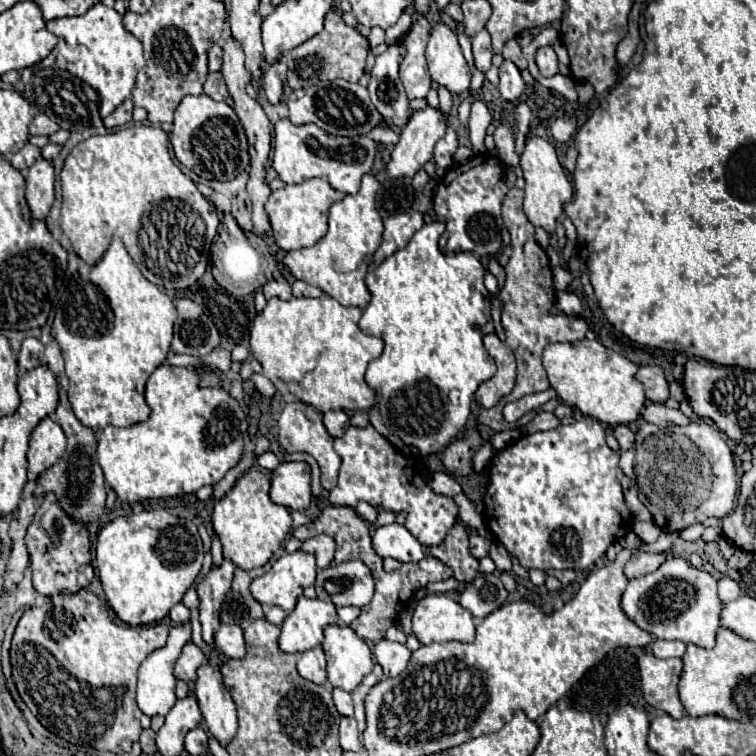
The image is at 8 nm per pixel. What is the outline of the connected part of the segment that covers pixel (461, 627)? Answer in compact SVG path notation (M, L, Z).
M425 595L413 613L413 635L423 645L475 639L475 621L467 609L447 595Z

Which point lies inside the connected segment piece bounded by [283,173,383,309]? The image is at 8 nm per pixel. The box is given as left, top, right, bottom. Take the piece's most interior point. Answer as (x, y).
(337, 263)

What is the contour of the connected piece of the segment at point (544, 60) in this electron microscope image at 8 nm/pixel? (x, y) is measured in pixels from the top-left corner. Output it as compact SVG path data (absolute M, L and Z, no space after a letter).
M551 45L547 47L541 47L537 51L537 67L539 67L539 73L543 77L553 77L559 73L559 63L557 63L557 55L553 51Z

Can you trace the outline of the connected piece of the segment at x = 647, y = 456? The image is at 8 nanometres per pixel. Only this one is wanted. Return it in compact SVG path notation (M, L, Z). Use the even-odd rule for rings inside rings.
M705 419L685 427L657 427L643 423L635 433L635 483L649 503L653 521L663 531L681 531L707 517L725 517L737 495L737 469L719 429Z

